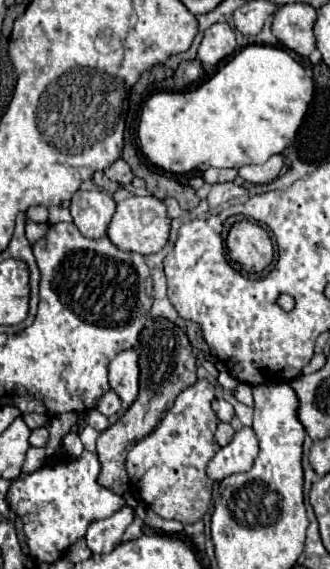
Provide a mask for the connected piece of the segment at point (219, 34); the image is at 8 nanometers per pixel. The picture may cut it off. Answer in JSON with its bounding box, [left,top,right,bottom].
[198,22,236,66]

